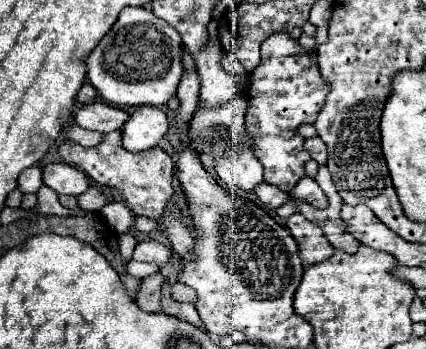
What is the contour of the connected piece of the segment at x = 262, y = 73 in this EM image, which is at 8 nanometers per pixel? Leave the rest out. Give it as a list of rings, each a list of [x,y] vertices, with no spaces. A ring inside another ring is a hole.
[[[271,35],[261,45],[261,63],[251,73],[251,87],[247,91],[247,115],[251,117],[247,127],[255,135],[255,157],[265,169],[265,181],[287,193],[305,175],[303,163],[309,159],[303,149],[303,137],[295,131],[299,125],[315,123],[327,95],[327,85],[319,75],[317,63],[307,55],[309,51],[301,49],[291,35]]]

